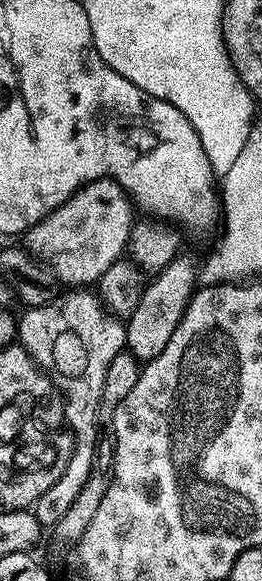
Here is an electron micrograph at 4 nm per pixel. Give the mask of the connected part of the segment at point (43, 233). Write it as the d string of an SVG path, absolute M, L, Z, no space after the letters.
M107 177L84 185L67 203L25 232L24 239L30 254L53 271L59 284L82 289L97 284L104 269L123 258L135 218L136 207L125 188L116 179Z

